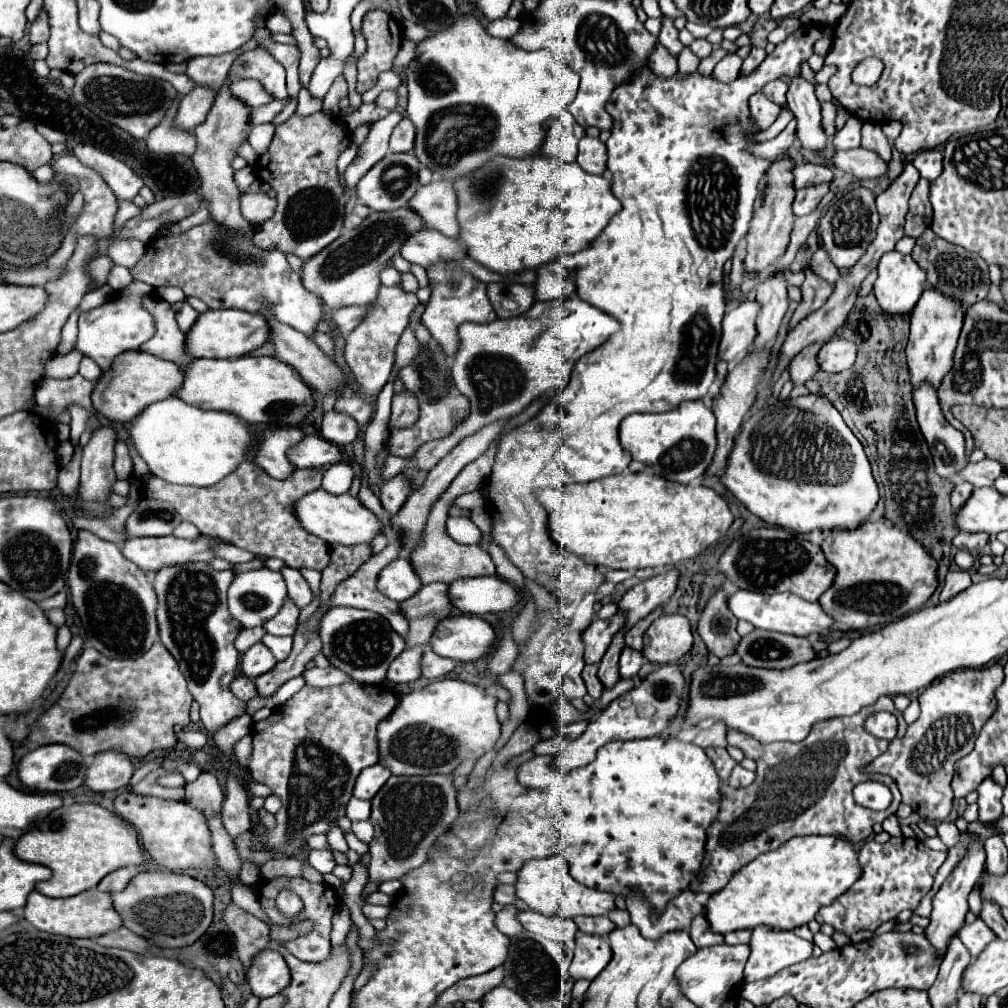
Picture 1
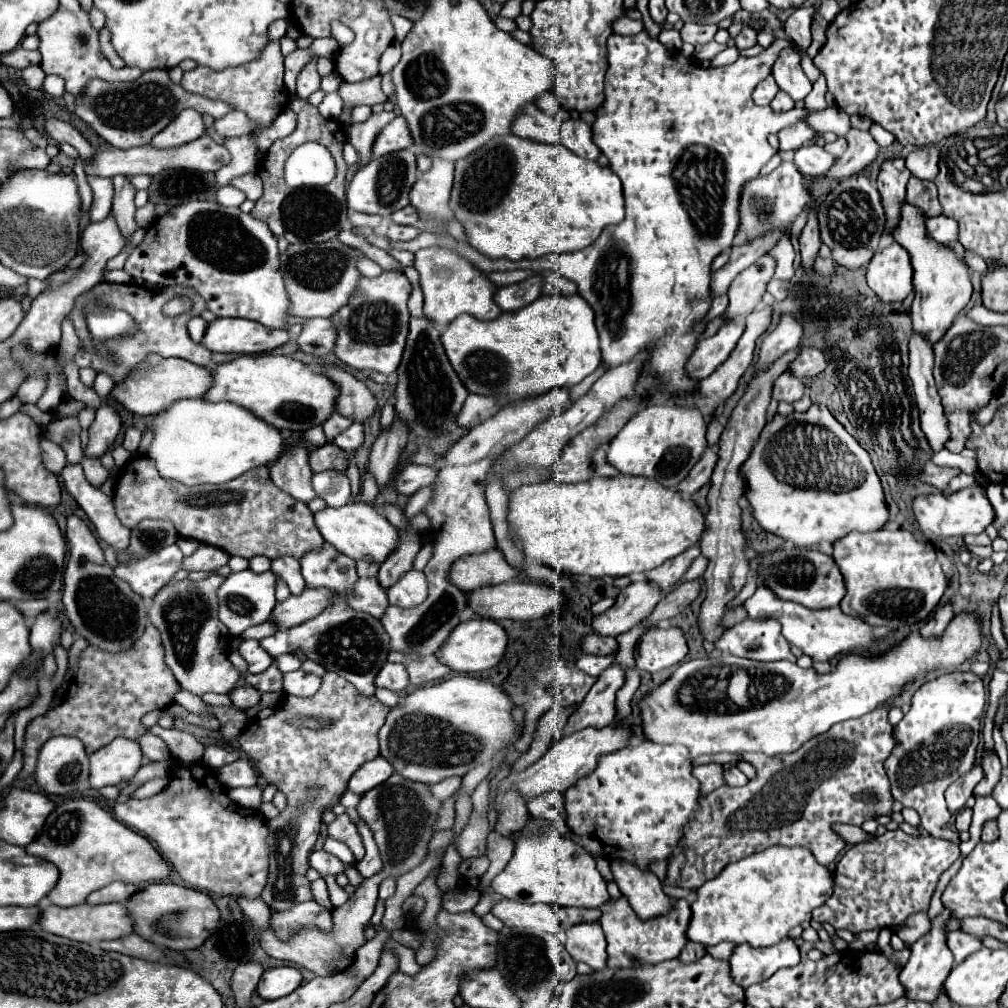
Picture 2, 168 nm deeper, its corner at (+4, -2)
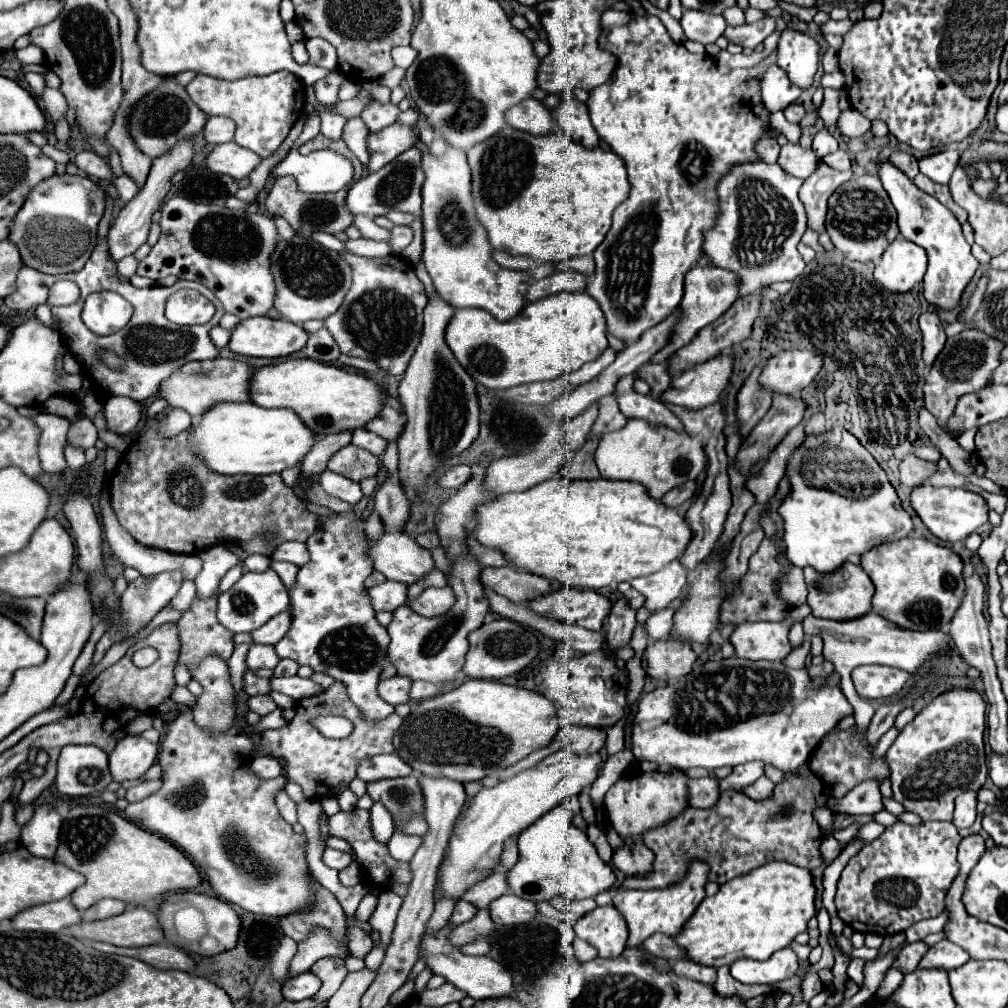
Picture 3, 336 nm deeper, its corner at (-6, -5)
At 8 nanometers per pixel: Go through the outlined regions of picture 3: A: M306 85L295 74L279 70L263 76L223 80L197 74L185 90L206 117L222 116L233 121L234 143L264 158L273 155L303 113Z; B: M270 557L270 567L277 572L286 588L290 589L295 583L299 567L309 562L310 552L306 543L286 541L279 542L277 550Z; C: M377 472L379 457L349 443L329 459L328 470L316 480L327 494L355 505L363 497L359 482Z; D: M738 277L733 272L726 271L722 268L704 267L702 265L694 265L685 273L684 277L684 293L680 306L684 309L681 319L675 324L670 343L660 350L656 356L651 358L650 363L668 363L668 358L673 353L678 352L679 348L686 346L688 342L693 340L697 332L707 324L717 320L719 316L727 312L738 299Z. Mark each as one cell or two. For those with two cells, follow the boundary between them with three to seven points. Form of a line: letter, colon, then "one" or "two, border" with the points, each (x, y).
A: one
B: two, border (271, 559), (291, 561), (298, 567)
C: two, border (328, 469), (337, 471), (358, 482)
D: one

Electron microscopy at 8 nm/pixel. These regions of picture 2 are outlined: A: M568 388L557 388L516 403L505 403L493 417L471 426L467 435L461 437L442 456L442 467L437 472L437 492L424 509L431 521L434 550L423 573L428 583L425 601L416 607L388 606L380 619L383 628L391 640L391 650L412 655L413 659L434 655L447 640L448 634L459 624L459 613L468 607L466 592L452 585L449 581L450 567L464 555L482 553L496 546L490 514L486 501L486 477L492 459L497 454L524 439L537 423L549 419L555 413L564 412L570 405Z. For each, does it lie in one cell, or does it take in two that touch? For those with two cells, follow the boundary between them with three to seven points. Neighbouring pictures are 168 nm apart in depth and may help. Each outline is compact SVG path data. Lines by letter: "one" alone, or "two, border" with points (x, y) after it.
A: one

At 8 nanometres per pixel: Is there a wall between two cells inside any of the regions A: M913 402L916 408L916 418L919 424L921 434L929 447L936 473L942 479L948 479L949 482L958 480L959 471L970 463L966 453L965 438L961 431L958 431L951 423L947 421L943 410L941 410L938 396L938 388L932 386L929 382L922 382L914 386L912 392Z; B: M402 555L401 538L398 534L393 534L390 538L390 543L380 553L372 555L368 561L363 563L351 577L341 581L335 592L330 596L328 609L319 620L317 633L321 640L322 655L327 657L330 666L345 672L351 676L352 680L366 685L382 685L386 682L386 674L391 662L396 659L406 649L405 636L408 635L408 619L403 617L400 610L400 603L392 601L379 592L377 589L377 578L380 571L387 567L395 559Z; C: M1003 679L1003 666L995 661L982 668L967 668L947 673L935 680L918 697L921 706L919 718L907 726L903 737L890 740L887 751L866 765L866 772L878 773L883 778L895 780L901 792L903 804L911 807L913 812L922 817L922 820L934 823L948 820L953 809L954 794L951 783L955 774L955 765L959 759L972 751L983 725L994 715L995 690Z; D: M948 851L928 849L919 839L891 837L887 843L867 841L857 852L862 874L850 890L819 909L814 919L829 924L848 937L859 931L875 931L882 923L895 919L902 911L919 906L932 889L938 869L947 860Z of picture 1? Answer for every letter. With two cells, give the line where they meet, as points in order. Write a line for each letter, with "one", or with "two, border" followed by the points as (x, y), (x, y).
A: one
B: two, border (328, 608), (349, 606), (370, 609), (380, 614), (404, 638)
C: one
D: one

